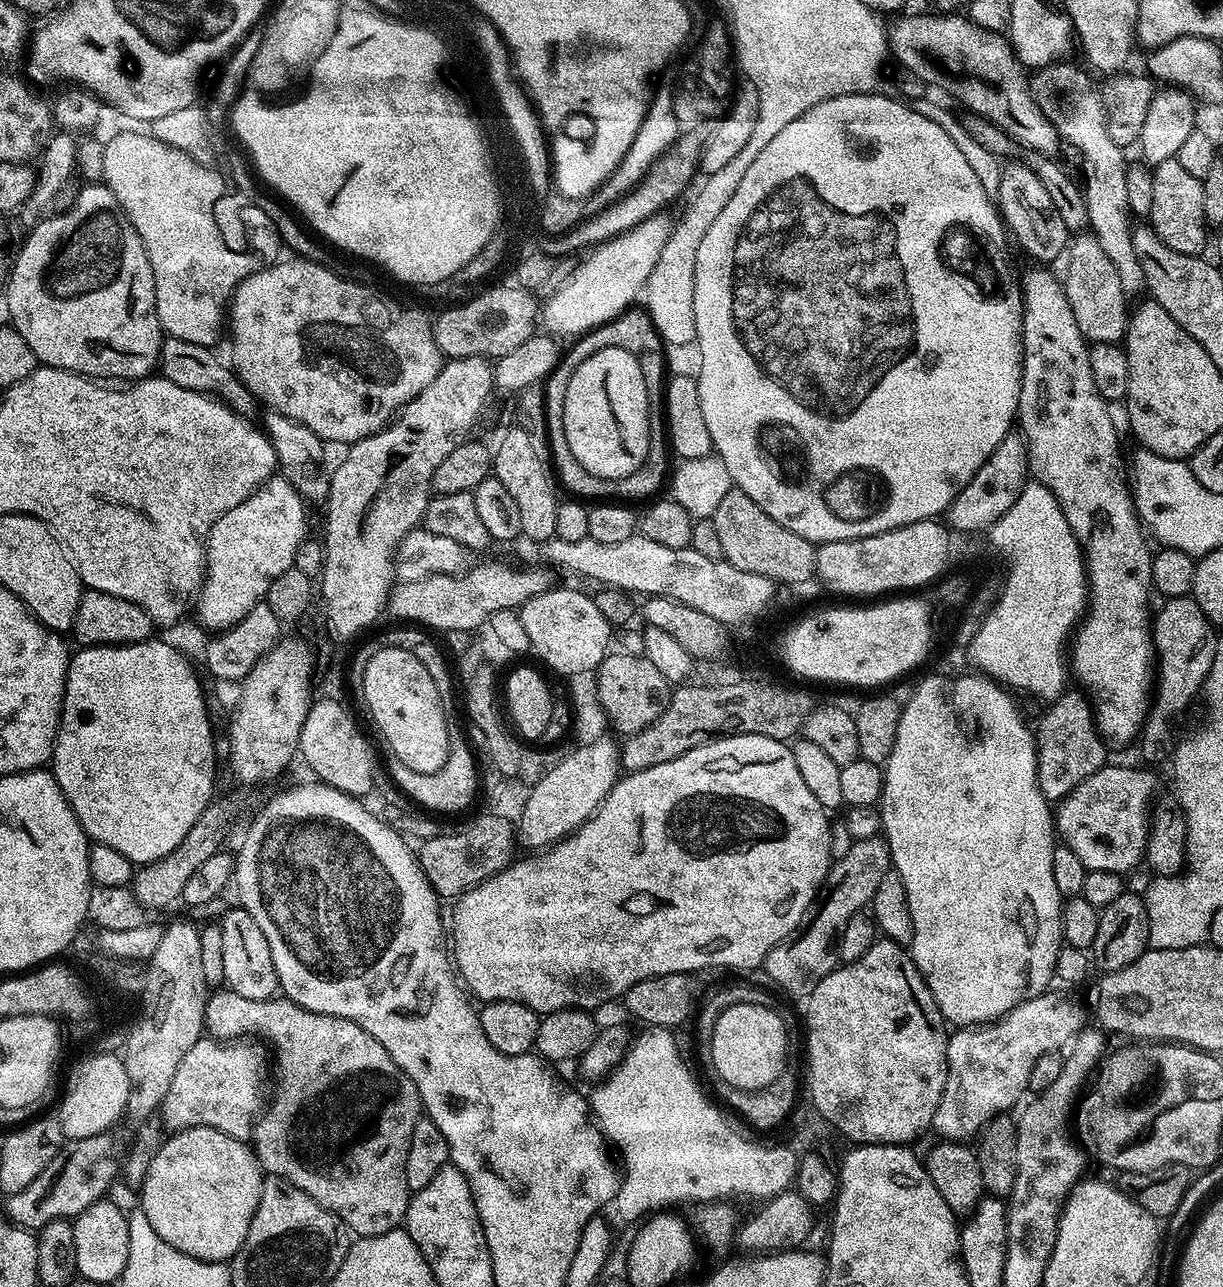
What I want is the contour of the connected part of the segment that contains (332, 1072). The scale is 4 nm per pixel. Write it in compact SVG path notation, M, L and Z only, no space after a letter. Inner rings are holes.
M216 990L208 997L208 1005L205 1006L204 1027L207 1035L217 1042L232 1042L239 1036L261 1036L264 1040L272 1043L272 1048L276 1051L276 1093L272 1096L272 1101L268 1104L268 1109L259 1113L254 1124L254 1131L250 1137L251 1147L256 1154L256 1160L261 1169L269 1176L277 1176L310 1194L318 1206L330 1210L339 1220L348 1227L349 1233L357 1237L377 1236L386 1234L390 1230L401 1227L404 1222L404 1215L408 1213L408 1202L410 1193L406 1186L406 1153L410 1150L410 1134L414 1134L414 1122L422 1118L422 1105L420 1095L410 1082L410 1078L405 1072L400 1071L399 1066L390 1058L386 1046L378 1042L362 1026L350 1022L346 1018L338 1018L330 1014L320 1014L298 1006L293 1000L287 998L273 998L270 1000L255 1000L254 998L242 998L238 994L227 990Z

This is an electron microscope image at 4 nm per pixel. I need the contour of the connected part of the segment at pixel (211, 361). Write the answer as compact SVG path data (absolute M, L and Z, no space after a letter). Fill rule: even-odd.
M165 335L164 344L160 347L159 375L165 380L174 382L174 386L182 386L182 390L203 392L220 400L232 412L243 418L252 418L258 409L258 401L251 390L245 386L240 377L227 363L224 364L215 356L212 348L203 348L194 342L182 342L182 338Z

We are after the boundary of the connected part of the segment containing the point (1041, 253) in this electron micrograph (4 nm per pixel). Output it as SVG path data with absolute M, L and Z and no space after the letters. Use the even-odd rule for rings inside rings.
M1024 162L1005 163L1001 170L1001 182L998 185L996 200L998 211L1015 243L1017 240L1036 259L1036 262L1056 260L1059 256L1061 259L1062 253L1069 247L1070 233L1066 222L1062 222L1058 210L1054 210L1054 202L1046 186L1042 186L1034 169Z

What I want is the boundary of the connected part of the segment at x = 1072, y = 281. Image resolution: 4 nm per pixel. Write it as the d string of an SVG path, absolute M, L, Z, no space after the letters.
M1077 235L1067 249L1066 260L1068 256L1068 273L1062 276L1064 293L1070 302L1070 310L1074 310L1074 322L1078 322L1078 330L1084 335L1084 339L1092 344L1101 344L1102 342L1114 344L1123 341L1127 333L1130 319L1130 307L1128 308L1130 300L1129 297L1124 295L1116 265L1113 264L1106 250L1100 244L1099 239L1095 235L1088 235Z

